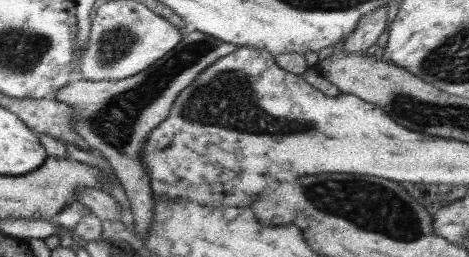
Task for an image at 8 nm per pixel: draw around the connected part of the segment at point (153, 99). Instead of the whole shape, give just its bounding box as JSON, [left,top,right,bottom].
[53,29,239,238]

